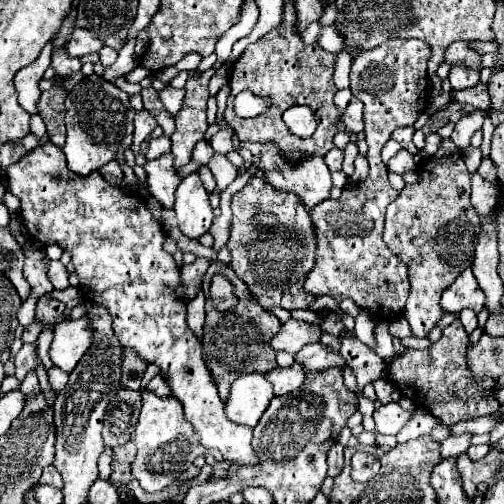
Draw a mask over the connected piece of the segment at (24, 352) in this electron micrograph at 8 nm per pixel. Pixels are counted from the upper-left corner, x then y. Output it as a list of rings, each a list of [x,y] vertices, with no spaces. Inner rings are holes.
[[[23,344],[23,348],[15,354],[13,362],[15,362],[15,378],[25,378],[25,374],[29,370],[37,368],[35,362],[35,344]]]

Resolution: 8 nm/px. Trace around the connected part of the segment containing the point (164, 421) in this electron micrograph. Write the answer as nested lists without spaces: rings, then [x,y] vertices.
[[[143,392],[143,408],[135,428],[135,444],[137,444],[137,458],[133,462],[133,476],[139,480],[145,492],[159,492],[165,486],[173,484],[197,456],[213,455],[216,461],[223,460],[217,449],[207,449],[201,446],[197,434],[193,434],[191,422],[185,420],[181,402],[173,396],[159,398],[151,392]]]

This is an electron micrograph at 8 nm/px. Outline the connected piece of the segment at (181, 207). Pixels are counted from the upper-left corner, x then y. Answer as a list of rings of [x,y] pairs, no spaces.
[[[197,172],[189,174],[175,190],[175,214],[181,232],[187,238],[201,238],[213,222],[209,194]]]

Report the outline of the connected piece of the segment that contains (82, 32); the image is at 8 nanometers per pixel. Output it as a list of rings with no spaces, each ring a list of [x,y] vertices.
[[[75,28],[71,32],[71,40],[65,44],[65,52],[69,54],[69,58],[79,58],[83,54],[99,52],[101,46],[103,46],[103,42],[99,38],[95,38],[93,34],[89,34],[89,30]]]

